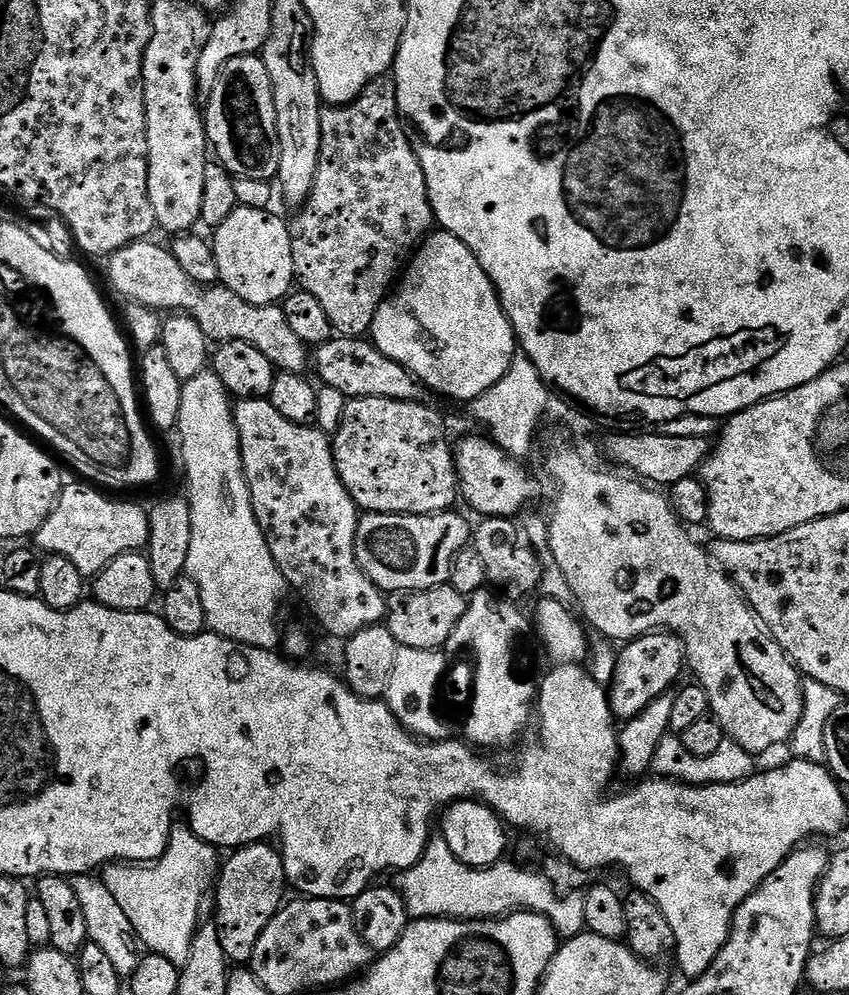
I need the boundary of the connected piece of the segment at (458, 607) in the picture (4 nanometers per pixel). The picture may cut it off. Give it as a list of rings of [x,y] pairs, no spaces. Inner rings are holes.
[[[449,583],[417,592],[393,592],[386,600],[386,627],[401,648],[434,652],[447,645],[454,626],[458,626],[462,614],[466,614],[468,601],[469,597],[458,594]]]

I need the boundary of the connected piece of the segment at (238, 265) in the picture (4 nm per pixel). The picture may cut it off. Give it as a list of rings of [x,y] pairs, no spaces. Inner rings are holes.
[[[238,206],[211,237],[212,249],[218,258],[220,284],[251,304],[280,304],[294,288],[296,271],[289,221],[274,213]]]

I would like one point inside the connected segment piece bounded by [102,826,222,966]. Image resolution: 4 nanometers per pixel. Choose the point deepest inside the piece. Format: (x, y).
(163, 899)

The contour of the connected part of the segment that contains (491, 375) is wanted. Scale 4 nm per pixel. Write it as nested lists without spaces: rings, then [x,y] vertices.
[[[443,230],[433,231],[416,249],[403,269],[402,279],[374,314],[370,339],[386,358],[394,358],[394,362],[406,366],[410,374],[424,383],[425,389],[432,391],[433,388],[440,396],[465,402],[477,400],[494,382],[502,379],[518,352],[516,333],[486,270],[478,266],[478,258],[470,254],[466,242]]]

